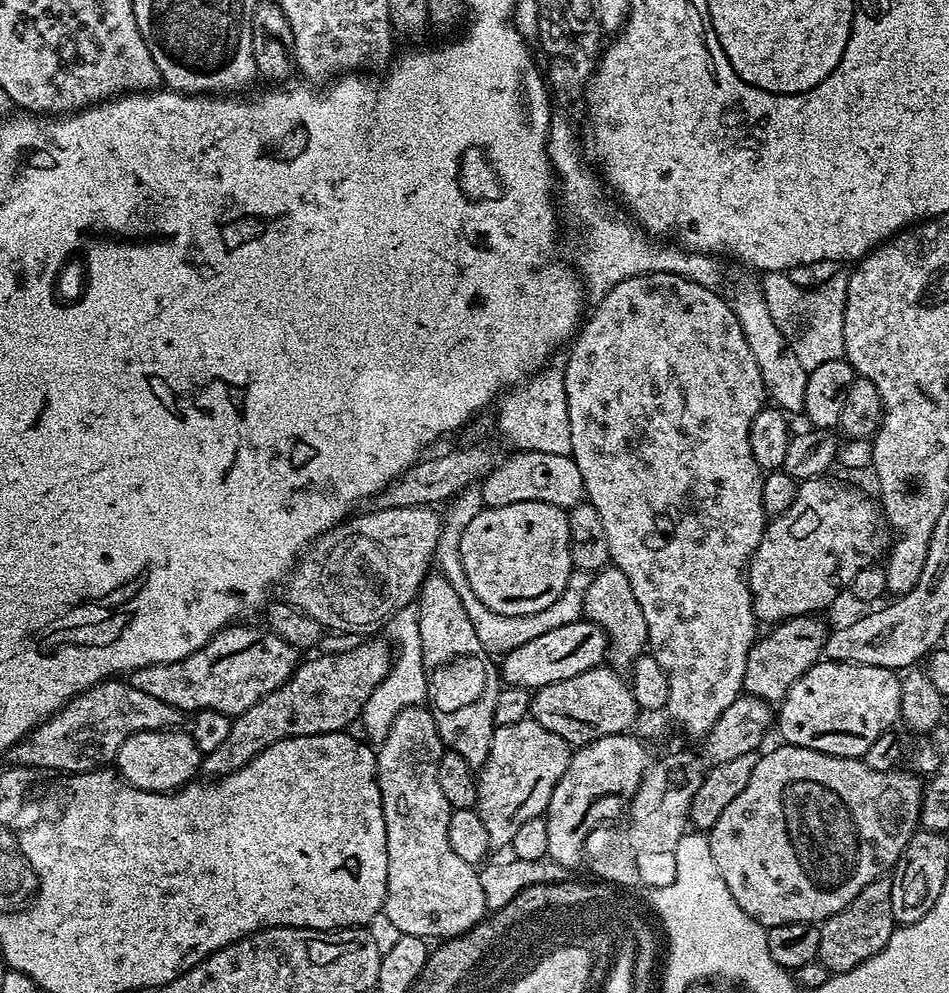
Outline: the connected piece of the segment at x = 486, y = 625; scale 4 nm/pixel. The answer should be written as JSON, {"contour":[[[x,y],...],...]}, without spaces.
{"contour":[[[473,486],[464,488],[456,496],[448,501],[442,512],[442,523],[440,526],[440,537],[435,550],[435,563],[439,573],[447,578],[458,594],[462,604],[466,609],[466,614],[474,627],[474,634],[478,636],[478,642],[487,652],[493,656],[503,656],[517,646],[522,646],[525,642],[530,642],[539,635],[546,634],[547,631],[556,630],[559,626],[569,625],[583,617],[586,593],[593,582],[594,574],[580,569],[573,569],[570,578],[567,579],[566,589],[550,604],[545,610],[540,610],[535,614],[528,615],[504,615],[490,610],[488,606],[470,587],[470,582],[466,579],[466,572],[462,567],[462,534],[466,526],[470,526],[470,521],[475,518],[480,509],[485,507],[484,499],[479,487]]]}

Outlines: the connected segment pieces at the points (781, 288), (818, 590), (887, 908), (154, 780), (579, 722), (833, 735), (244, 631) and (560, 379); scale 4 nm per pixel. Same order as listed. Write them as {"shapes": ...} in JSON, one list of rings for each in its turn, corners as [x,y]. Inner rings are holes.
{"shapes":[[[[838,270],[830,282],[822,282],[816,288],[794,286],[787,272],[765,272],[758,281],[774,322],[784,330],[800,328],[800,337],[792,340],[790,347],[804,368],[811,370],[822,366],[822,362],[834,362],[844,356],[847,271]]],[[[828,479],[803,481],[796,489],[790,510],[767,521],[762,538],[746,569],[752,609],[757,621],[779,622],[792,616],[823,613],[823,608],[830,607],[835,602],[836,595],[851,585],[858,570],[877,563],[889,551],[890,525],[884,517],[883,507],[873,497],[872,501],[866,493]]],[[[885,874],[879,876],[862,894],[858,894],[838,914],[820,924],[820,941],[818,942],[818,959],[828,967],[829,973],[849,972],[862,962],[866,962],[874,954],[878,954],[890,942],[890,934],[897,928],[892,913],[890,894],[892,893],[892,877]]],[[[163,728],[130,734],[130,738],[122,742],[114,761],[115,771],[120,779],[147,792],[175,792],[176,789],[183,788],[195,777],[192,775],[200,772],[202,754],[198,746],[194,746],[191,731],[180,731]]],[[[601,666],[591,668],[574,678],[566,678],[562,682],[550,682],[550,686],[542,686],[532,692],[532,706],[530,709],[531,719],[536,720],[546,730],[558,734],[569,746],[579,746],[589,744],[598,738],[606,738],[610,734],[629,731],[638,717],[638,709],[634,702],[634,694],[630,687],[629,681],[624,680],[619,671],[611,666]]],[[[824,658],[790,686],[778,704],[780,740],[831,756],[863,758],[874,738],[899,721],[901,677],[893,669],[865,664],[839,664]]],[[[229,626],[212,638],[202,650],[169,664],[144,666],[130,673],[130,683],[145,694],[159,698],[184,714],[213,708],[223,716],[237,717],[254,702],[266,698],[292,677],[298,667],[298,650],[267,627]]],[[[545,367],[529,376],[523,384],[513,387],[503,397],[505,400],[500,408],[498,428],[500,424],[501,434],[513,444],[513,449],[571,456],[570,414],[566,406],[564,374],[559,367],[552,367]]]]}

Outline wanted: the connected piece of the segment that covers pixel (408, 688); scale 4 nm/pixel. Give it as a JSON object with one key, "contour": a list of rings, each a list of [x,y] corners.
{"contour":[[[408,605],[391,617],[385,625],[387,639],[393,649],[391,670],[386,678],[374,688],[374,693],[367,699],[366,706],[360,715],[360,726],[363,726],[365,736],[371,743],[381,744],[393,725],[394,718],[402,710],[423,705],[427,701],[428,679],[425,678],[425,668],[421,656],[421,644],[417,634],[417,610],[415,605]]]}

